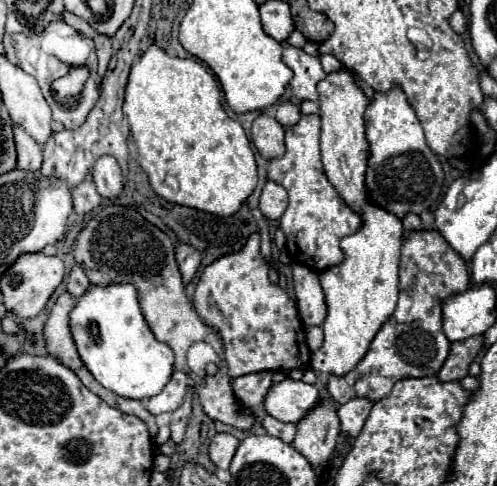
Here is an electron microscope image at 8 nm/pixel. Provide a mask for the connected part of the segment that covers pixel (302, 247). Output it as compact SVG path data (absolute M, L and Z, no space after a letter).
M302 115L300 121L286 129L286 153L282 159L272 159L268 179L280 183L288 195L290 205L280 217L280 227L286 235L286 251L290 261L308 265L314 271L326 271L340 265L344 253L340 241L360 229L362 217L348 207L324 175L320 154L320 115Z

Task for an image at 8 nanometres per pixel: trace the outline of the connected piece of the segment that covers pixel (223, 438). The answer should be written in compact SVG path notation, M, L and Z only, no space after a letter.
M218 433L212 443L210 443L210 449L208 449L208 455L210 455L210 461L218 467L218 469L228 469L230 467L230 461L236 453L236 445L240 441L234 437L234 435L228 435L228 433Z

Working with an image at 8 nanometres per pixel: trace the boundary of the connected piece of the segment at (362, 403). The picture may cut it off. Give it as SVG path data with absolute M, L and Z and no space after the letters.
M354 397L348 403L338 407L340 417L340 435L346 439L356 439L364 421L368 419L368 413L372 409L372 401Z

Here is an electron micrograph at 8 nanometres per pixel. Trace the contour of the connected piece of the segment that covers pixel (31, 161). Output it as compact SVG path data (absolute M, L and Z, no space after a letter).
M14 125L12 131L14 131L16 153L18 153L18 167L38 173L42 161L42 147L20 125Z

